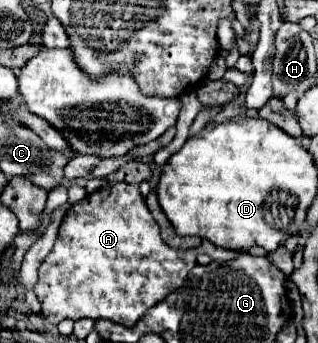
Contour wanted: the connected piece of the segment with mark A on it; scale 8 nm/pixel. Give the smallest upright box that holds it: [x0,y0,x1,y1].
[35,183,235,327]

